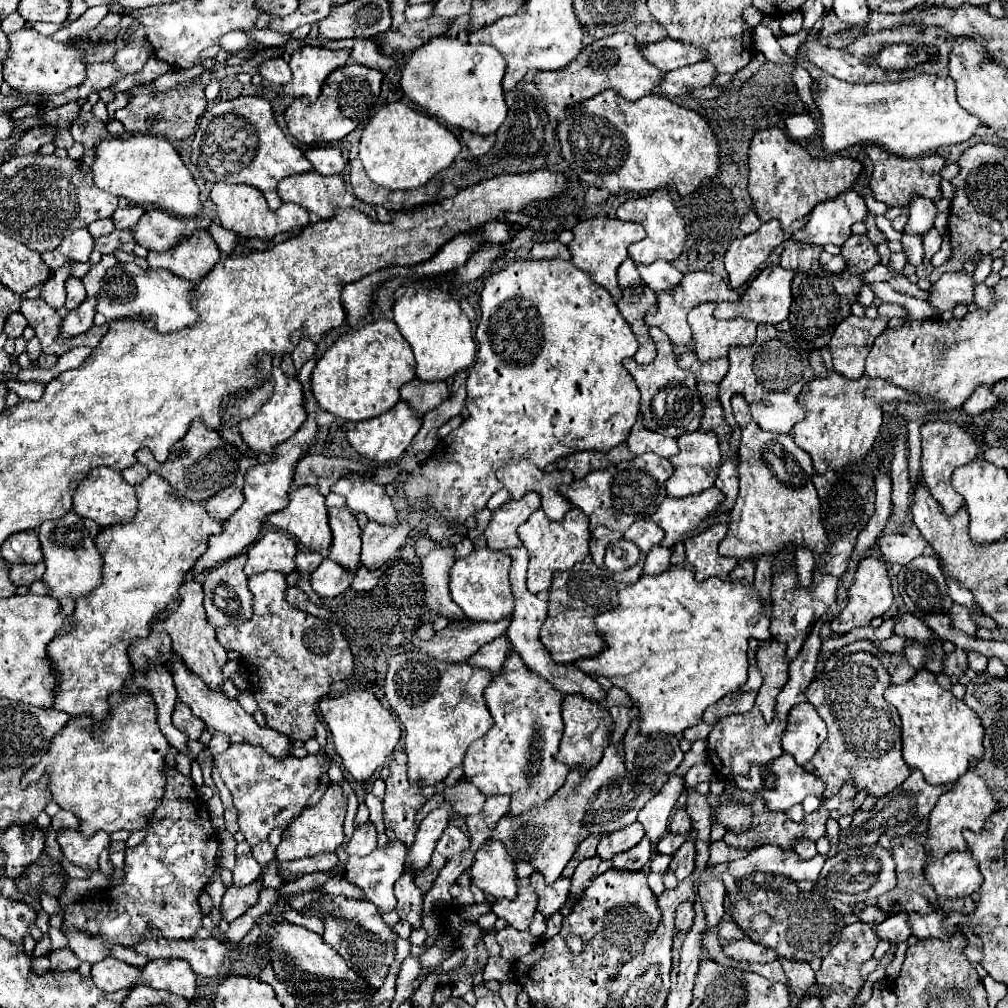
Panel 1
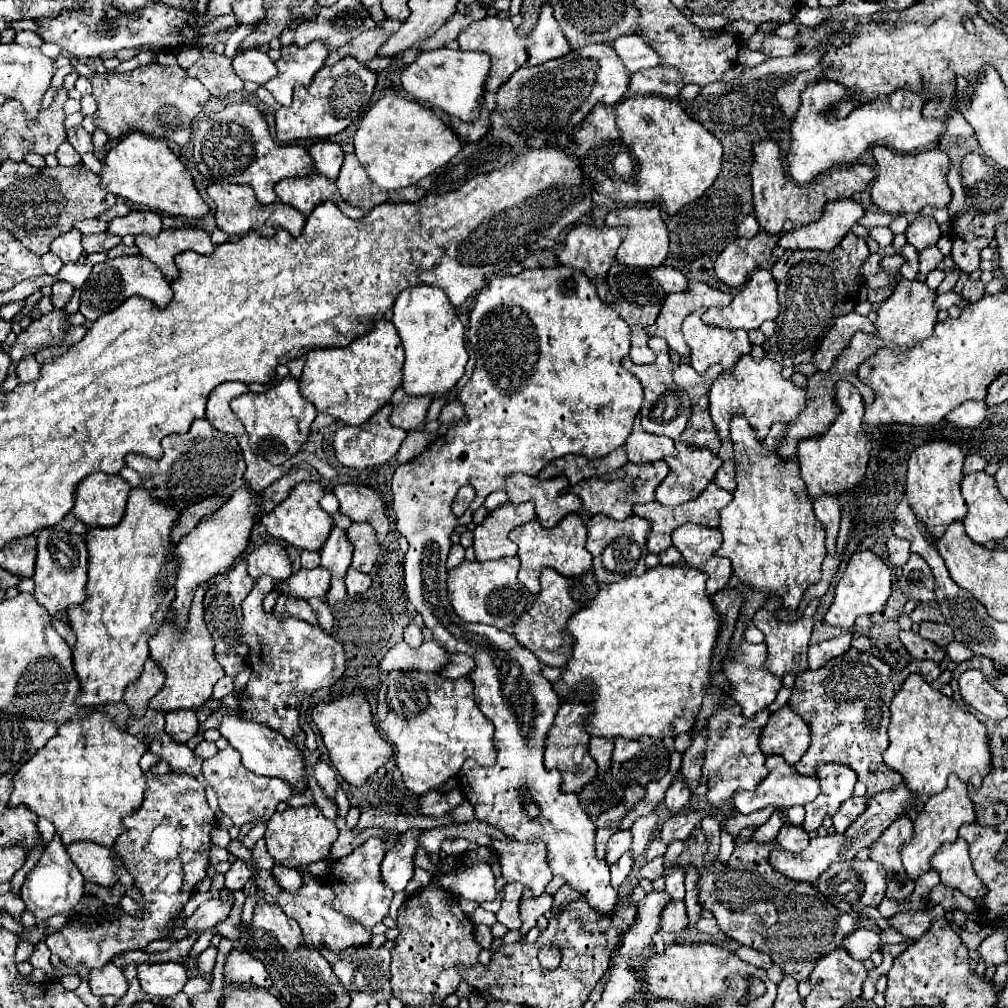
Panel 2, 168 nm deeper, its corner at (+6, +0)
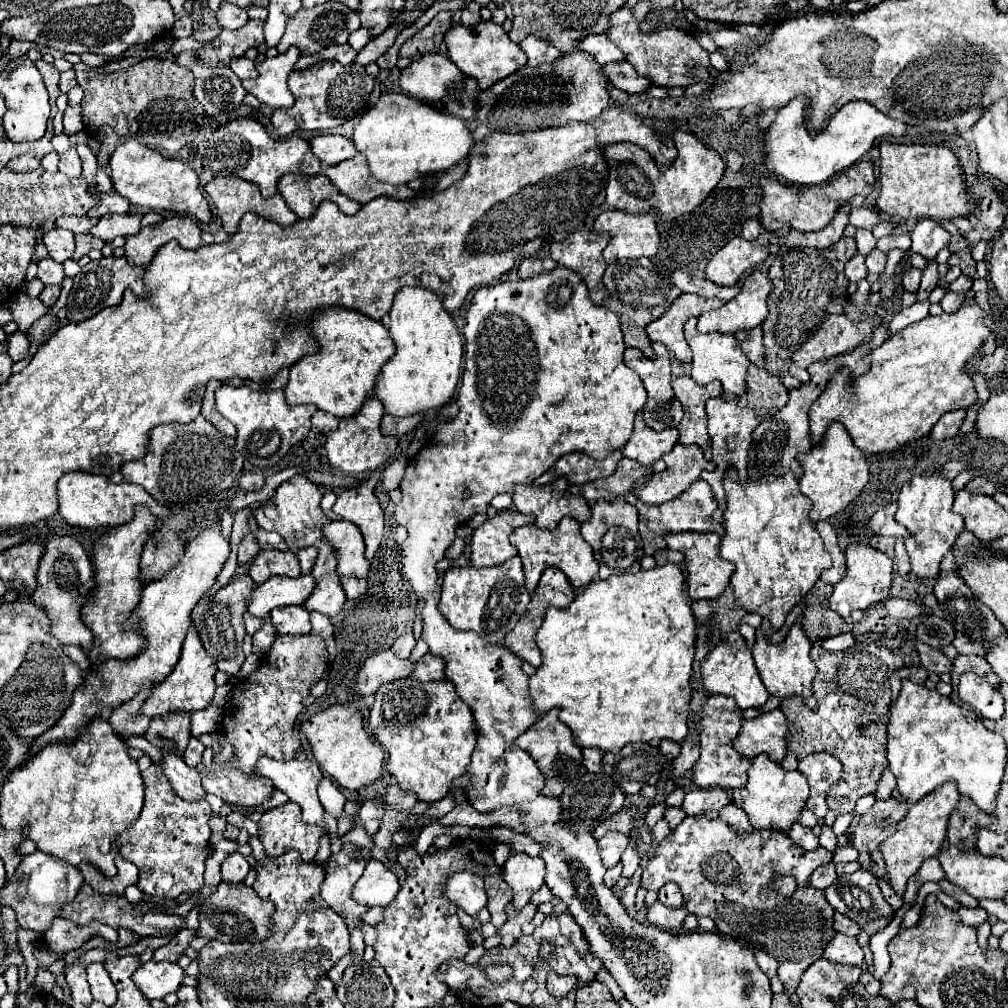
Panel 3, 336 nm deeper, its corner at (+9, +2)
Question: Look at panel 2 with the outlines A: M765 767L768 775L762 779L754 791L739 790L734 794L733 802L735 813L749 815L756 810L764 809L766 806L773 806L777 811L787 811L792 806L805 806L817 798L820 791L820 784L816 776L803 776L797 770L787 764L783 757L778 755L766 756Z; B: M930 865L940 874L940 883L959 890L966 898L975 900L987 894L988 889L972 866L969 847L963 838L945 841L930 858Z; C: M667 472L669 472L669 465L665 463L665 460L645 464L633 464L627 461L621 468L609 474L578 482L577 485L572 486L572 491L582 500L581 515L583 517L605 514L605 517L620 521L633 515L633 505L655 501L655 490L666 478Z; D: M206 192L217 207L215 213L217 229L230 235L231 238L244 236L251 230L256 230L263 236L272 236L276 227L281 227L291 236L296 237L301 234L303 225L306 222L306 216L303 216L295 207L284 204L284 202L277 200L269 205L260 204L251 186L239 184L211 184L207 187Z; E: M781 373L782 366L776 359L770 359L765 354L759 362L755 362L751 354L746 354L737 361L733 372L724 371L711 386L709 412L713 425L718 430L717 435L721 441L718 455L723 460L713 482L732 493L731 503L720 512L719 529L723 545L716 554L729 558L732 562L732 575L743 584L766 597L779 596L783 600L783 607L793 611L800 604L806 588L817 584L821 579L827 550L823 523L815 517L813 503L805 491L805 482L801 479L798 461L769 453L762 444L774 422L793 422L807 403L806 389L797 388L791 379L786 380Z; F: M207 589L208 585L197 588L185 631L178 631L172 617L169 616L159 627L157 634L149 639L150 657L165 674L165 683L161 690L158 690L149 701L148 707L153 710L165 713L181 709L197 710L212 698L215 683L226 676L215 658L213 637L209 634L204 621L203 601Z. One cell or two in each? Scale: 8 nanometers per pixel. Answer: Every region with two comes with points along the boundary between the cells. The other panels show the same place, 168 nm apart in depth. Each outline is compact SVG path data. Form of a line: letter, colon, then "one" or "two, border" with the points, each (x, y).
A: one
B: one
C: one
D: one
E: two, border (761, 441), (756, 438), (740, 413), (736, 413), (729, 420), (735, 482), (732, 493)
F: one

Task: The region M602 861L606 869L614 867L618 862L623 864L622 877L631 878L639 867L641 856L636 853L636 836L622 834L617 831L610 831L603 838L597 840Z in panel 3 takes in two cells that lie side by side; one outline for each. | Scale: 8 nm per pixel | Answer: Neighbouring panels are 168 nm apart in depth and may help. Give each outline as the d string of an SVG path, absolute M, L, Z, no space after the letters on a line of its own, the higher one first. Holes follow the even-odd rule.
M610 831L603 838L597 840L602 861L606 869L614 867L621 862L622 851L629 844L629 835L617 831Z
M636 836L629 837L627 848L622 851L621 864L623 864L622 877L631 878L639 867L641 856L636 853Z

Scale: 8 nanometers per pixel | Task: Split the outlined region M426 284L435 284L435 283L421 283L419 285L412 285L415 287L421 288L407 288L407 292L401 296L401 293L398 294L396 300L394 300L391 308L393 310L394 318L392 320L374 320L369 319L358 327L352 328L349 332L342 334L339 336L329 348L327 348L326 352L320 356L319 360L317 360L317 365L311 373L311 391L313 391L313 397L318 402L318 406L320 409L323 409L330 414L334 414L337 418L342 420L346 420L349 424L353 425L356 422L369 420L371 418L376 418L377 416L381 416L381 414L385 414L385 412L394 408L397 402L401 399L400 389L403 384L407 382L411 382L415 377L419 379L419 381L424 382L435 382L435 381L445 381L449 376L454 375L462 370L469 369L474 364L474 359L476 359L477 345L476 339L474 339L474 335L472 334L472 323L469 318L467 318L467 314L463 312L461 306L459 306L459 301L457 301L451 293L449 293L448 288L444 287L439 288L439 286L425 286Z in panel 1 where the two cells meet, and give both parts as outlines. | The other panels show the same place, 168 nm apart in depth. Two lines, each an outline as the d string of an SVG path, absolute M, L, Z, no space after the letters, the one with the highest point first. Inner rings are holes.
M421 283L419 285L412 285L415 287L421 287L421 288L407 288L407 292L401 296L401 293L398 294L398 297L396 300L394 300L393 305L391 305L391 308L393 310L394 318L392 321L395 321L395 325L397 325L397 329L399 330L399 333L401 336L403 336L404 341L408 342L408 345L411 345L412 353L414 354L414 360L416 362L415 365L415 371L416 371L416 377L419 379L419 381L424 382L435 382L435 381L445 381L449 376L454 375L462 370L469 369L474 364L474 359L476 359L476 352L477 352L477 345L476 345L476 339L474 339L474 335L472 334L472 323L469 318L467 318L467 314L463 312L463 309L461 306L459 306L459 301L457 301L451 293L449 293L448 288L444 287L439 288L439 286L425 286L426 284L435 284L435 283Z
M371 318L364 324L339 336L320 356L313 373L311 373L311 391L313 391L313 397L317 400L320 409L353 425L359 421L381 416L394 408L401 399L401 386L416 377L415 365L411 345L404 341L395 321Z

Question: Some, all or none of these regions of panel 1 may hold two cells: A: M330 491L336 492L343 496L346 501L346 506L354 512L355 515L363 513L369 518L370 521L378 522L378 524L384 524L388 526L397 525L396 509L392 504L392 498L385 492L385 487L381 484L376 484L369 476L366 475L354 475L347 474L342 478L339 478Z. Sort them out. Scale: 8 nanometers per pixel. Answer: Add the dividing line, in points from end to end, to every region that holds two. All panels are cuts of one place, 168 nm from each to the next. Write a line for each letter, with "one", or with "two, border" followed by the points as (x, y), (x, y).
A: one

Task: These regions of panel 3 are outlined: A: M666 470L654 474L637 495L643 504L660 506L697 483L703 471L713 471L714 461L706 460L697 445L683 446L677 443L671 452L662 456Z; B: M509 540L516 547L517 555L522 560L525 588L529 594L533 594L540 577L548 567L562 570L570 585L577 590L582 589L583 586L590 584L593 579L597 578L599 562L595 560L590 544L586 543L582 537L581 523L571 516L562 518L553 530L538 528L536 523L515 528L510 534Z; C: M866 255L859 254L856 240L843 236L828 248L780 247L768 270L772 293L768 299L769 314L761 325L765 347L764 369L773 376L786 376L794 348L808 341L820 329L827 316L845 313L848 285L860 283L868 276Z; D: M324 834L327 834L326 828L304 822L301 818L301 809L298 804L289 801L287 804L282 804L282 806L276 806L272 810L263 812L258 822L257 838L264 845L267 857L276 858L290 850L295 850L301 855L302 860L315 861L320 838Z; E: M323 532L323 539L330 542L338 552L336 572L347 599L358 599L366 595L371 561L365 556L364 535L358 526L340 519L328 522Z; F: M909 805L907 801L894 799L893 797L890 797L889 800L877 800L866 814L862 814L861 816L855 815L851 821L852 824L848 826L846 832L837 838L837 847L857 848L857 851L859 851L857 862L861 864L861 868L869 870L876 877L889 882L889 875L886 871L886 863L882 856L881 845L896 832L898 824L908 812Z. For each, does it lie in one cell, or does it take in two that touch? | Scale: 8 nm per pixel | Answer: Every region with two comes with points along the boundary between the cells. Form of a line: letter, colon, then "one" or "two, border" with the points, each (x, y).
A: one
B: one
C: two, border (857, 253), (845, 264), (843, 269), (843, 274), (850, 282)
D: one
E: two, border (339, 577), (342, 575), (353, 575), (366, 579)
F: one

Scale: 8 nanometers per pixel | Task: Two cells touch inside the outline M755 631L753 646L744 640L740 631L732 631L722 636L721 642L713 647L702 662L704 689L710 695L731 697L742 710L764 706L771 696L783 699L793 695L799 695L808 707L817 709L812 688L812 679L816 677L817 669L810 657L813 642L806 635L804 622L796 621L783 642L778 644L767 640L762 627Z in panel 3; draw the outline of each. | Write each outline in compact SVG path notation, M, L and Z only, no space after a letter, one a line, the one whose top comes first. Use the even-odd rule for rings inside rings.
M802 620L796 621L790 631L784 637L783 642L773 644L763 635L763 628L755 630L755 643L752 654L760 679L768 689L772 697L783 697L799 695L805 704L811 709L817 709L817 701L814 699L812 679L816 677L817 669L810 657L813 642L808 639Z
M732 631L722 636L721 642L713 647L701 665L704 677L704 689L710 695L726 695L731 697L738 708L746 710L766 704L771 697L770 692L760 679L752 654L753 647L740 635L740 631Z

